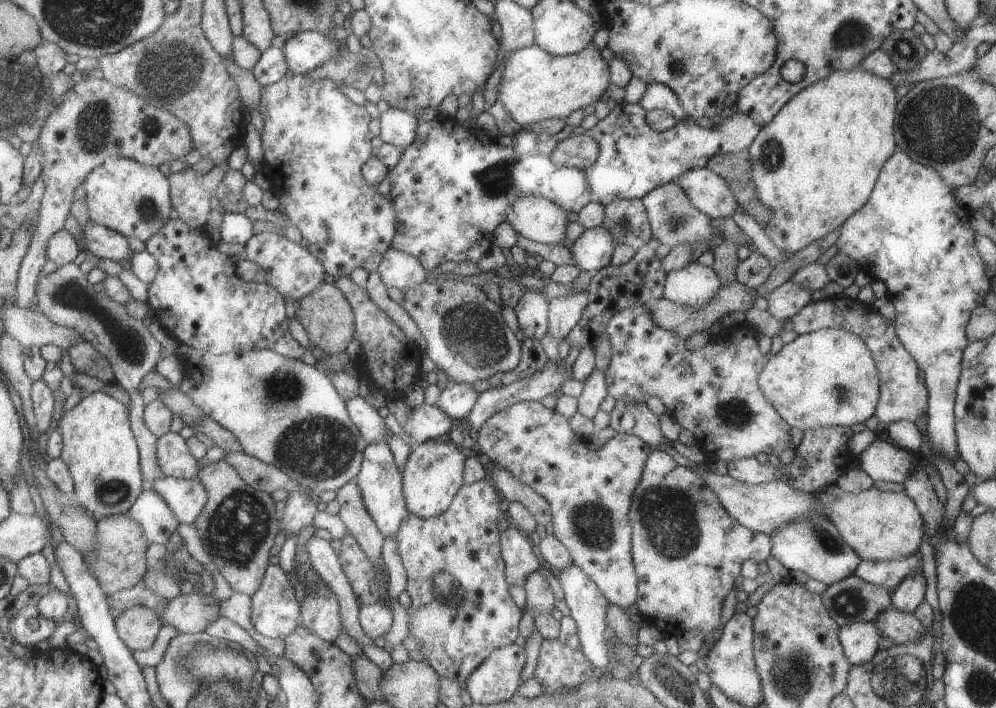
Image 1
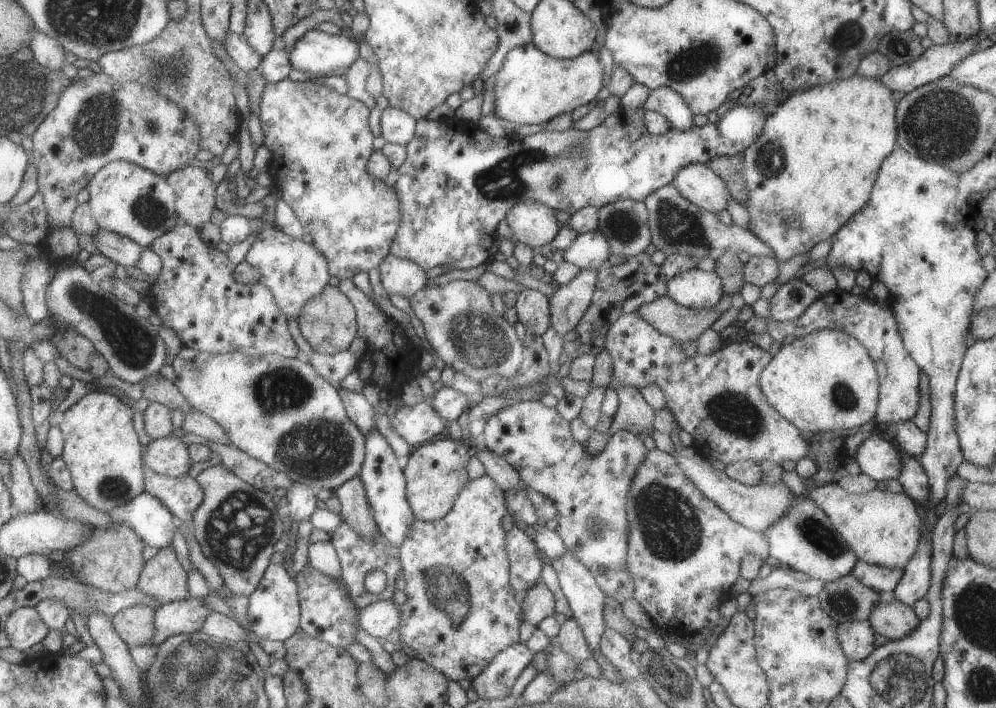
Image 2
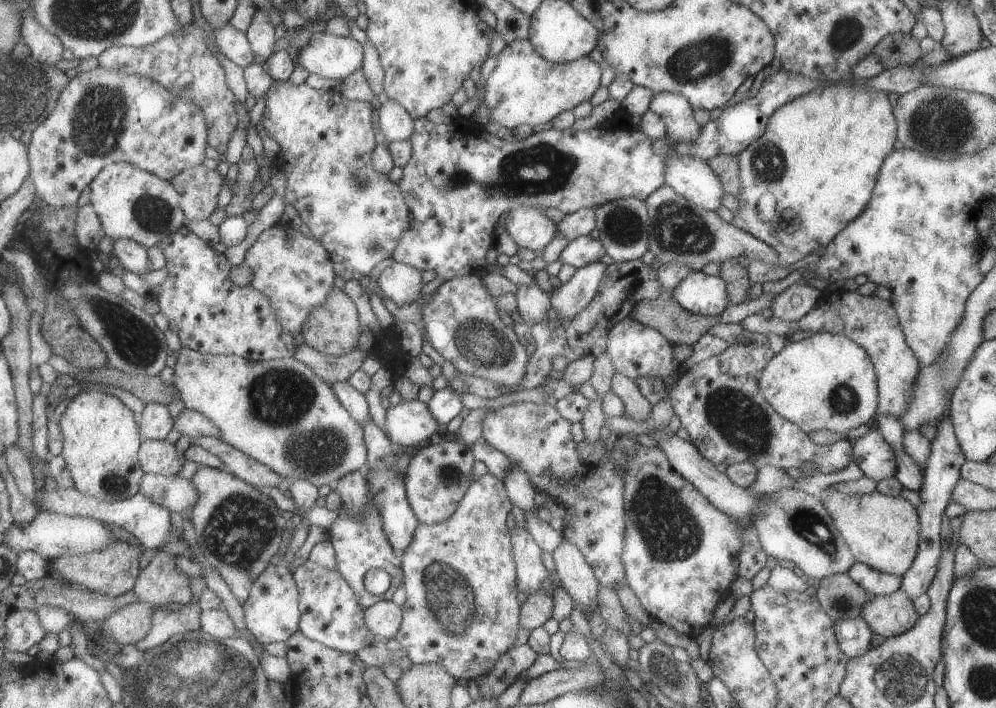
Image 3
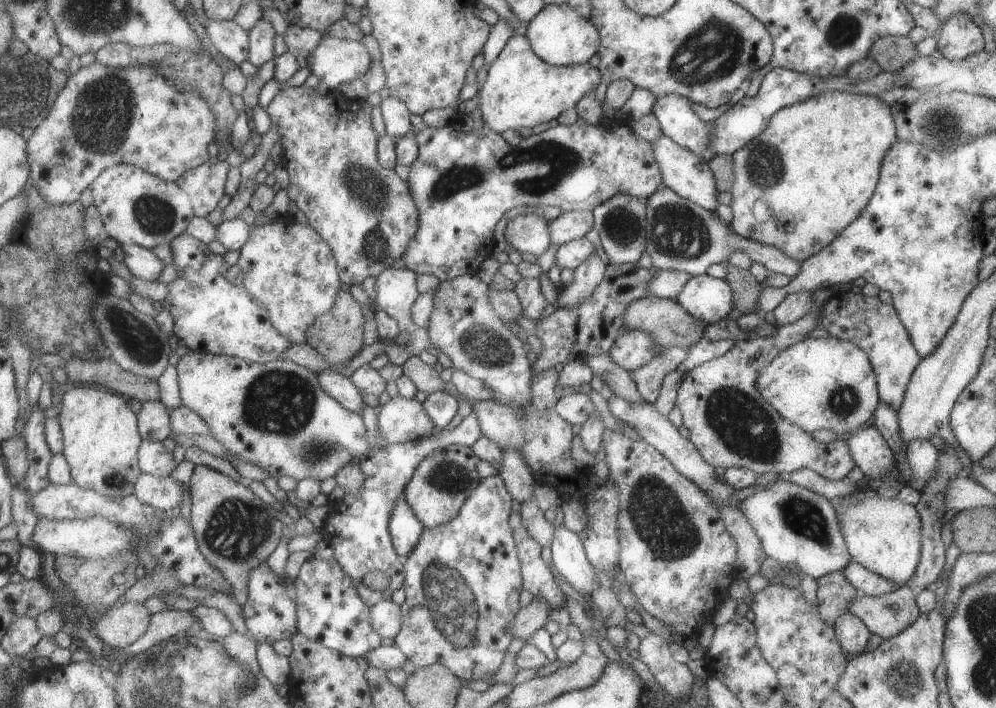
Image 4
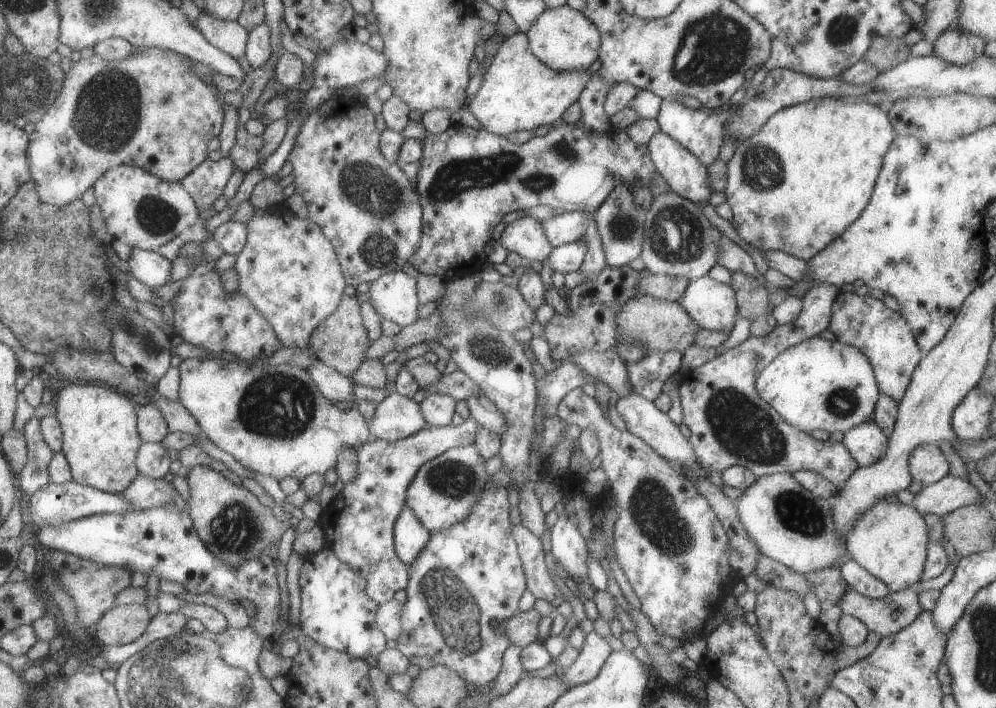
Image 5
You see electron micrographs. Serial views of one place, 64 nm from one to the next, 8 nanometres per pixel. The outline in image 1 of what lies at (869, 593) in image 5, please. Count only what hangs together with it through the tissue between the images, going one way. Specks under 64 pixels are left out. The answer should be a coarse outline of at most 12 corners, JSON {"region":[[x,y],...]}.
{"region":[[921,553],[861,561],[854,575],[892,591],[921,571]]}

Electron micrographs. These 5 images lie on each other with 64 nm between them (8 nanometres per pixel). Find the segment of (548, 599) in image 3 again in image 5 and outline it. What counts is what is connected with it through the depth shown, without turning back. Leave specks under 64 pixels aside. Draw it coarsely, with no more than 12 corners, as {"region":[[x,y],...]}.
{"region":[[521,611],[504,627],[512,644],[537,642],[541,614]]}

